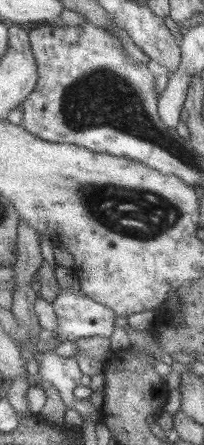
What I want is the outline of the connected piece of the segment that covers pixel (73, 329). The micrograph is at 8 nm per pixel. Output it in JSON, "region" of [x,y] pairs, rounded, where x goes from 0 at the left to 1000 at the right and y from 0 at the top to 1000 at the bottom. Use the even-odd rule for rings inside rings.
{"region":[[[294,649],[284,663],[255,676],[250,688],[279,728],[279,742],[265,755],[284,757],[294,766],[373,766],[392,760],[461,755],[529,762],[549,751],[549,742],[564,737],[559,715],[569,715],[569,706],[559,706],[559,699],[412,663],[397,652]]]}

